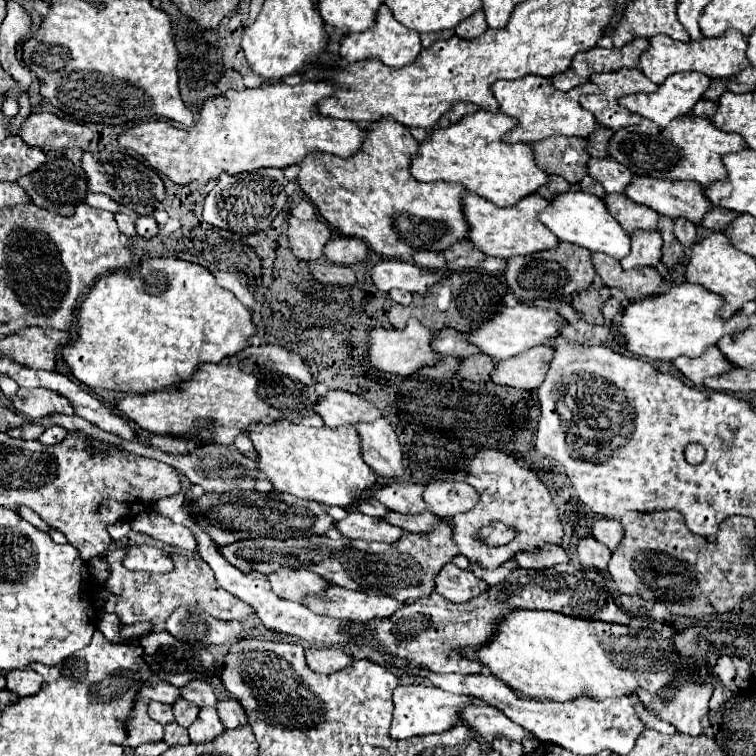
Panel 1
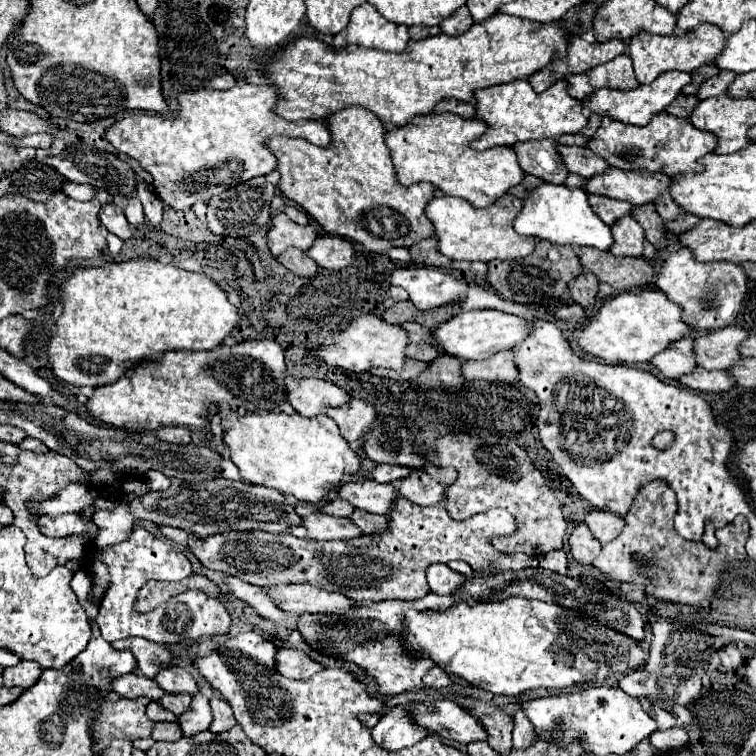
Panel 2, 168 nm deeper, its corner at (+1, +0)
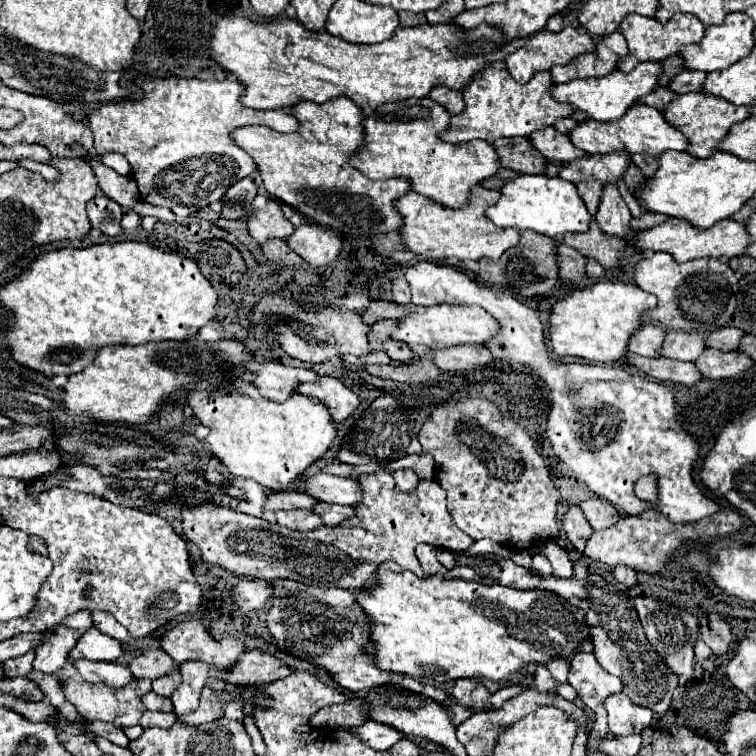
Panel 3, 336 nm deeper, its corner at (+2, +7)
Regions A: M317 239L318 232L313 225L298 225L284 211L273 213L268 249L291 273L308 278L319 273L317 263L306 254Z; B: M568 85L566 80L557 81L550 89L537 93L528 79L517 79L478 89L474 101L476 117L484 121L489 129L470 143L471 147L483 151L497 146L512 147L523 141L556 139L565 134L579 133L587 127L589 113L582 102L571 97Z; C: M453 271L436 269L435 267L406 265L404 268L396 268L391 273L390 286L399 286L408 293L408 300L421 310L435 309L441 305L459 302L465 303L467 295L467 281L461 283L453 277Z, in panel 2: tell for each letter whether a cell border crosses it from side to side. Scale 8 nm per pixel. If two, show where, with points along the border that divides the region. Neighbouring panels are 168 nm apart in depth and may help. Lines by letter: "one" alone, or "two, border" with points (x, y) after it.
A: two, border (305, 252), (296, 247), (290, 247), (277, 257)
B: one
C: one

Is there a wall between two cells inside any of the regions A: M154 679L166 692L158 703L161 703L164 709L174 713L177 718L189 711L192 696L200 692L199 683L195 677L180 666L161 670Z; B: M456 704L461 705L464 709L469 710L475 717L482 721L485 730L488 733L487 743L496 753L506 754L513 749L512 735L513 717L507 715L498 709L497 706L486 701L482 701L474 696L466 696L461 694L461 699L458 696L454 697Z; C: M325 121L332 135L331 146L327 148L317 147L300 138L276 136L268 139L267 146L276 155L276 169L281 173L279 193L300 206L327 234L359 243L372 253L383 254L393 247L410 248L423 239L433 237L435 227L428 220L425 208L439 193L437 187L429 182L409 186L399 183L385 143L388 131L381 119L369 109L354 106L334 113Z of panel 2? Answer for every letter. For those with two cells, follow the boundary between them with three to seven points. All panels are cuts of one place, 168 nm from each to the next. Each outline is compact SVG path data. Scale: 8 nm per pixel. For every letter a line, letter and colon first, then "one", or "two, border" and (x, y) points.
A: two, border (166, 694), (169, 692), (187, 692), (191, 696)
B: one
C: one

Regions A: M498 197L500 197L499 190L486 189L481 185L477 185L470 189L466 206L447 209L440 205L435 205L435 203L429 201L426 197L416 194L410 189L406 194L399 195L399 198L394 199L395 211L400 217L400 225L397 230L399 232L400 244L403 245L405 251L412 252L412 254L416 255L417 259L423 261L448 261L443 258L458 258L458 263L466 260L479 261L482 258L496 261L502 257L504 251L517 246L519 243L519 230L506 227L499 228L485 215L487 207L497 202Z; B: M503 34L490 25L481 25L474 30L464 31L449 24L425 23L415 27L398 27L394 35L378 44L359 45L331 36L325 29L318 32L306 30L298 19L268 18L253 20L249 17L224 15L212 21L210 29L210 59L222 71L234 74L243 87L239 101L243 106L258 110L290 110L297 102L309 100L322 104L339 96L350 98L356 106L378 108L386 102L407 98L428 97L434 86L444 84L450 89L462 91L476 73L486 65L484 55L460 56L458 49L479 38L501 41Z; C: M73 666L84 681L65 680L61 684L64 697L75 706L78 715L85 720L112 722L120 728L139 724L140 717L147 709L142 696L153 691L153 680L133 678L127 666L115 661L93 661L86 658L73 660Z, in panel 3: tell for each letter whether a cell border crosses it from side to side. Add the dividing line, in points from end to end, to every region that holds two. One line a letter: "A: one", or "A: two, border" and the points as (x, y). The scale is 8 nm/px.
A: one
B: one
C: two, border (132, 676), (120, 687), (111, 687), (101, 682), (84, 681)

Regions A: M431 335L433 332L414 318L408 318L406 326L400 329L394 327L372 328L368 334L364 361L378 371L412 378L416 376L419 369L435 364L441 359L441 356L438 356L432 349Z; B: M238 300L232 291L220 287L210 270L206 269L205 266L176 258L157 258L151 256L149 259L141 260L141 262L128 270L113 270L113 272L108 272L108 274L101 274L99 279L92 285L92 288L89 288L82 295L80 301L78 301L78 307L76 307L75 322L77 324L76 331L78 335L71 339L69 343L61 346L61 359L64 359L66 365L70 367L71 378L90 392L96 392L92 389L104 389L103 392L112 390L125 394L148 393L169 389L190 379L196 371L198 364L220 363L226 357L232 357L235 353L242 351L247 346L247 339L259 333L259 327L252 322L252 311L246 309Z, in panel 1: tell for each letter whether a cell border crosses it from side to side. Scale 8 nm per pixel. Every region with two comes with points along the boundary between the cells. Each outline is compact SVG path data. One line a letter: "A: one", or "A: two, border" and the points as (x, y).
A: one
B: one

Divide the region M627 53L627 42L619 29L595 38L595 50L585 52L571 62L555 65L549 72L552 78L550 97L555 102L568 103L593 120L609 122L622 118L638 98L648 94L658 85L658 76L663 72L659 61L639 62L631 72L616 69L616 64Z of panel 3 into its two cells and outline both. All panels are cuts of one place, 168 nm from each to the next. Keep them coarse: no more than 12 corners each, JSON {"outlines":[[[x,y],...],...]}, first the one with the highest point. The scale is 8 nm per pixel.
{"outlines":[[[616,29],[595,38],[595,50],[552,66],[553,83],[614,71],[626,53]],[[659,61],[552,83],[550,97],[593,120],[622,118],[658,85]]]}

